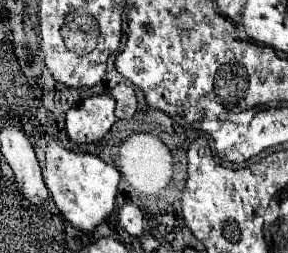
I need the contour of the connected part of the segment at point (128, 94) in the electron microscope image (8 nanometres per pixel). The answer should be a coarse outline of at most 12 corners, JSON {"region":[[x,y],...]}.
{"region":[[116,85],[116,117],[130,119],[136,113],[136,93],[130,85]]}

